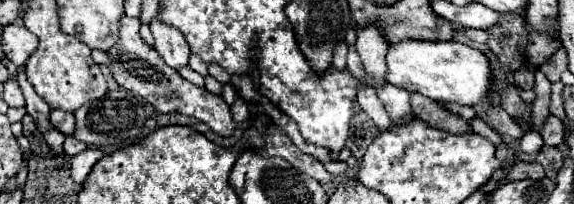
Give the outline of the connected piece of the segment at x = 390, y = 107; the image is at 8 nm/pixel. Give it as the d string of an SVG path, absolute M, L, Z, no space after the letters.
M382 85L378 89L378 97L384 103L386 111L390 113L390 119L392 119L394 127L404 125L404 123L414 119L412 115L406 117L406 113L412 113L412 109L410 109L410 93L406 89L400 89L400 87L394 87L394 85Z

